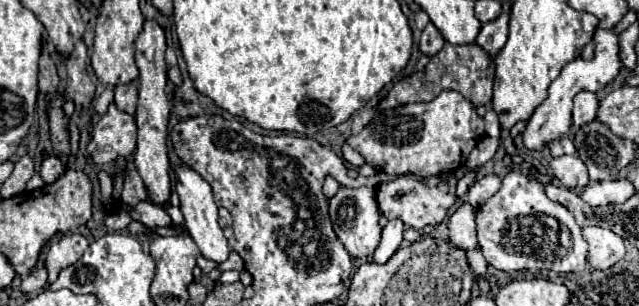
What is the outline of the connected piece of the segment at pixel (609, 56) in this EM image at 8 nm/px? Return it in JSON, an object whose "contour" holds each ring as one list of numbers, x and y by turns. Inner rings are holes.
{"contour":[[597,29,593,35,593,43,595,43,595,55,593,59,585,61,581,57,573,59,571,63,567,63,561,71,561,75,549,85,549,97,535,109,535,113,531,115,525,133,523,133,523,143,527,149,541,149,545,143,563,137,569,131,569,125,572,123,572,105,573,97,579,91,599,91,603,87,607,87,623,69,621,57,619,57,619,33,615,29]]}

